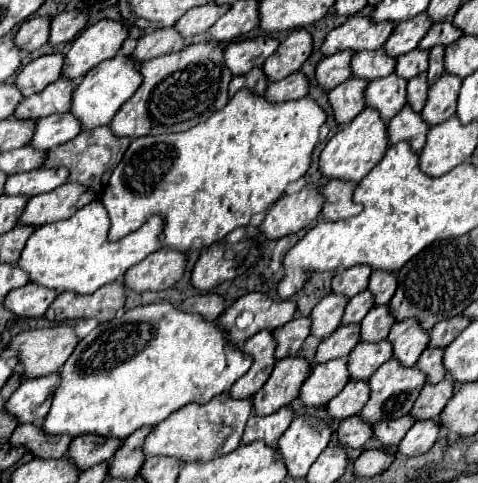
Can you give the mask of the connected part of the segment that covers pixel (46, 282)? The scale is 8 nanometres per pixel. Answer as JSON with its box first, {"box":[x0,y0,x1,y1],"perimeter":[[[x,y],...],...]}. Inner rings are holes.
{"box":[18,200,162,296],"perimeter":[[[94,200],[92,204],[80,208],[68,220],[52,222],[36,228],[24,246],[24,252],[18,260],[18,268],[28,272],[32,284],[58,292],[74,292],[86,296],[96,292],[100,286],[108,282],[120,280],[130,266],[138,264],[148,254],[160,248],[158,242],[158,234],[162,232],[160,216],[148,218],[148,222],[142,228],[134,230],[132,234],[124,236],[118,242],[106,240],[108,228],[110,228],[110,220],[106,208],[102,206],[100,200]]]}

